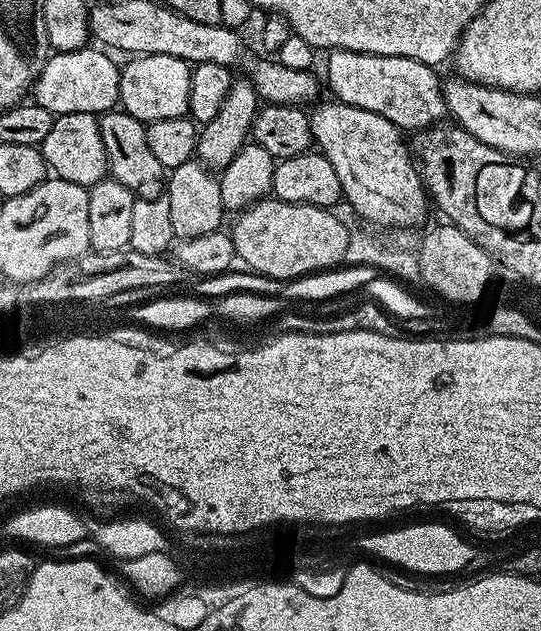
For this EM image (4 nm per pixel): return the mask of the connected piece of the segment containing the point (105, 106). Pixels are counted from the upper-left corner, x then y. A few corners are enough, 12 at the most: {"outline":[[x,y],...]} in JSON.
{"outline":[[87,44],[50,53],[31,91],[54,116],[100,116],[121,71]]}

